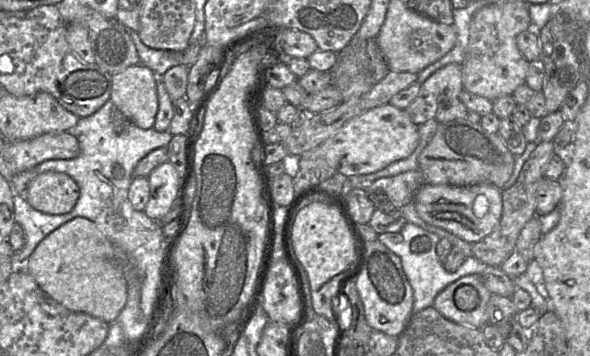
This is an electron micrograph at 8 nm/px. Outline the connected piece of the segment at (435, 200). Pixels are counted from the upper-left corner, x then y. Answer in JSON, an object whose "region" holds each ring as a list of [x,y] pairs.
{"region":[[[425,183],[415,193],[413,202],[426,223],[445,229],[470,244],[488,236],[502,215],[502,190],[492,184],[450,186]]]}

